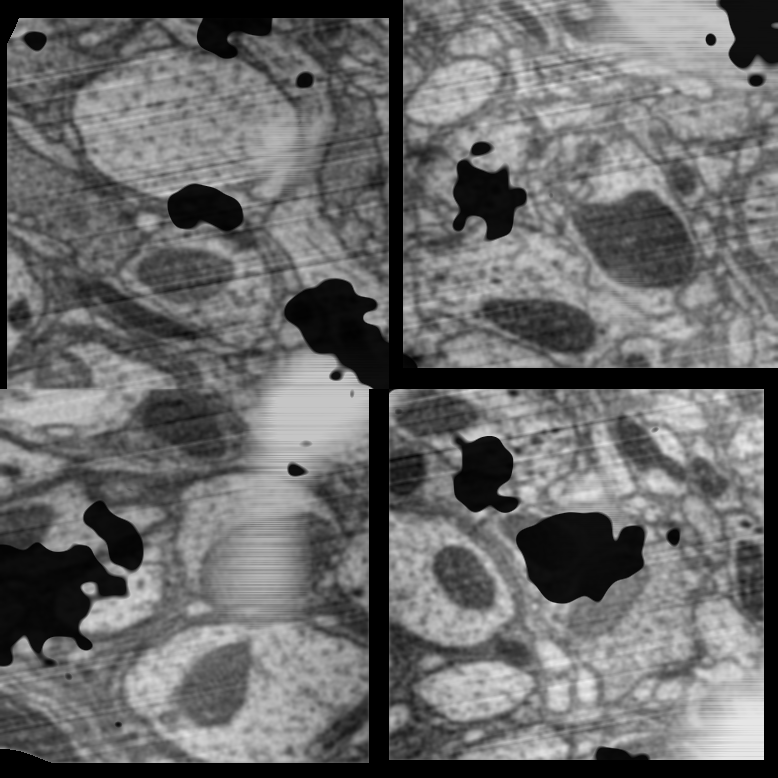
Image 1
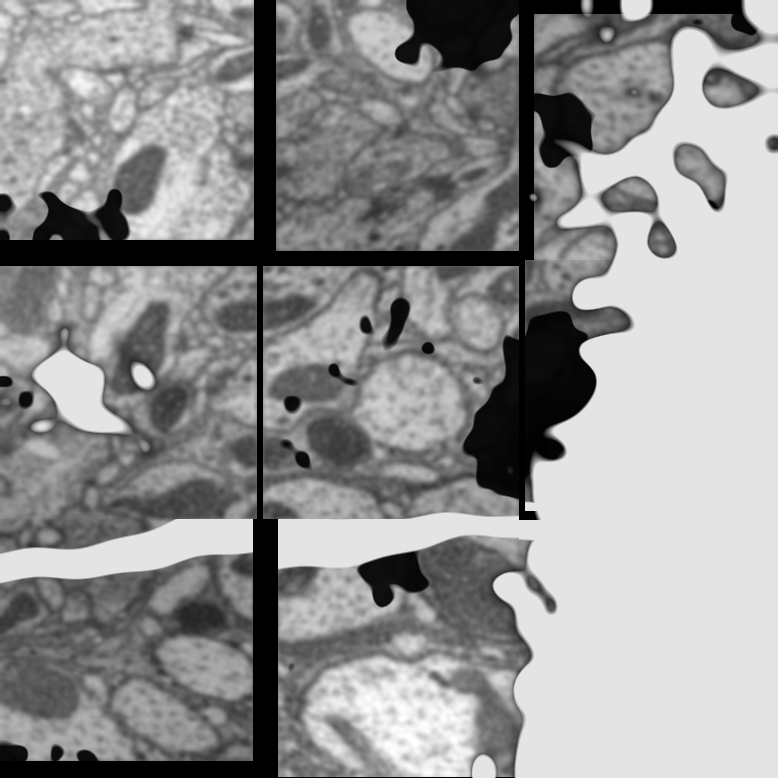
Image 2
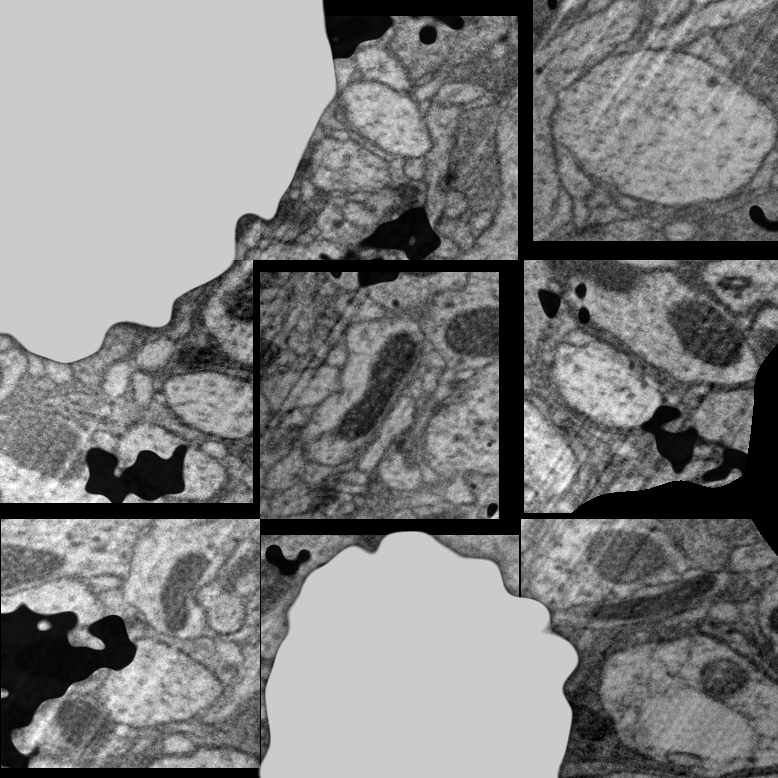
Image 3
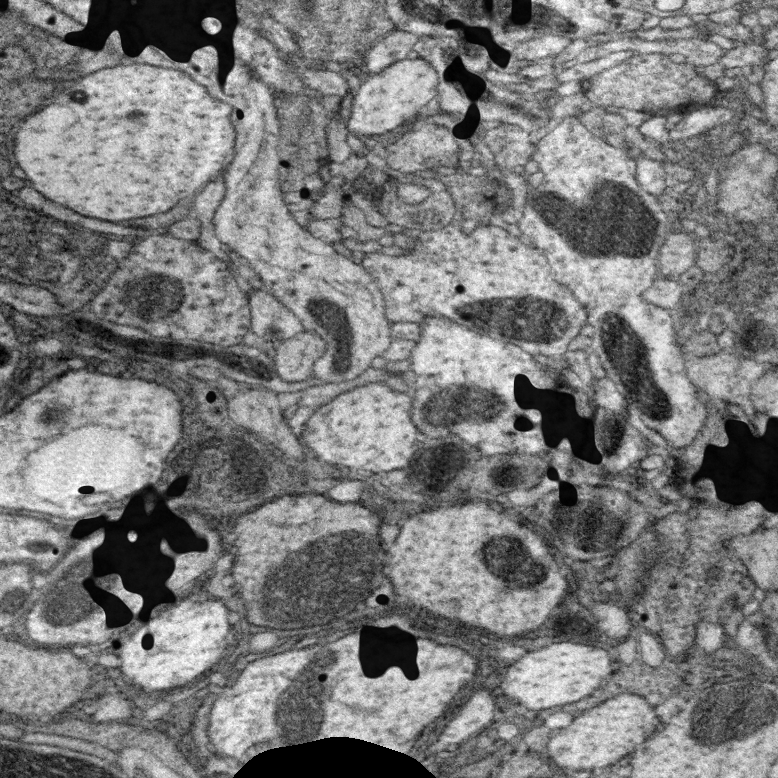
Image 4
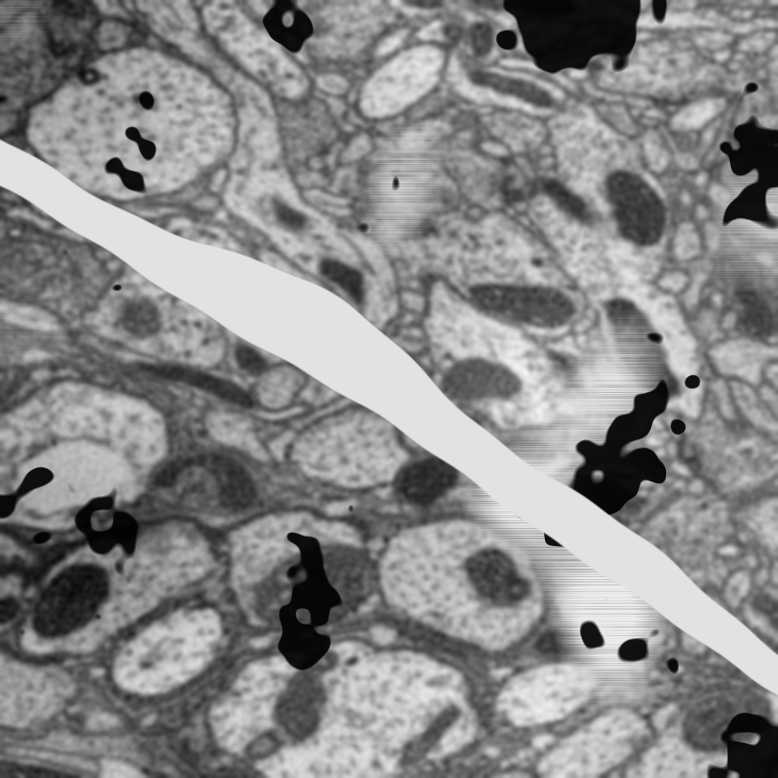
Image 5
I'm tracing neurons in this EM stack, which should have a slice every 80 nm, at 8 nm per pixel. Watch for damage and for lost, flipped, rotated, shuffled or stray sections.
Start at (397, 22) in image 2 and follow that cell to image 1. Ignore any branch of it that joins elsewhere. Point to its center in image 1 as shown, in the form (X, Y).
(451, 92)

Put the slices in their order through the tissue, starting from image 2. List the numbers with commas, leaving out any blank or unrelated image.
2, 5, 4, 3, 1

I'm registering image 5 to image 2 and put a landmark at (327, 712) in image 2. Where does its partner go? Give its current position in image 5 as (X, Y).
(457, 705)

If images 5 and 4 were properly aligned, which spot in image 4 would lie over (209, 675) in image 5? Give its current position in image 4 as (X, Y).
(213, 668)

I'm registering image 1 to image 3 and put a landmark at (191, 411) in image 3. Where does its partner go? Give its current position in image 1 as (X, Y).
(506, 698)

